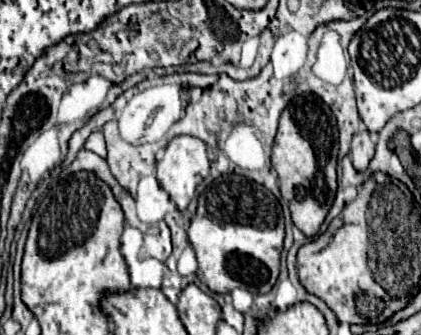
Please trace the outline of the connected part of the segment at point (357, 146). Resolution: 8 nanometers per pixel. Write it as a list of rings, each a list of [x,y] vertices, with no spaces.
[[[361,131],[353,137],[353,143],[351,143],[351,161],[353,161],[353,167],[355,171],[365,171],[369,161],[373,159],[373,141],[371,141],[371,135],[367,131]]]

